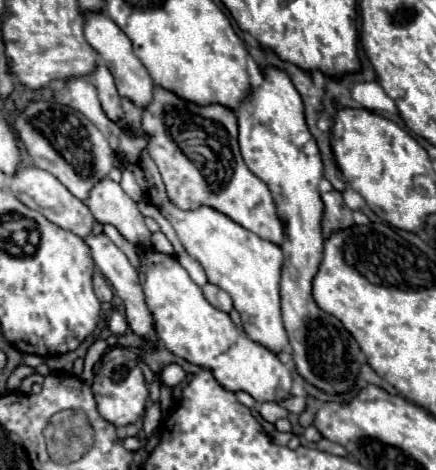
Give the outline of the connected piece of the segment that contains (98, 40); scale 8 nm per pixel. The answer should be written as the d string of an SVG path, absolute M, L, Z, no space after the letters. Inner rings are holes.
M85 14L85 22L87 22L85 40L99 52L103 64L113 74L119 96L131 100L137 108L145 108L145 104L149 104L149 100L153 100L153 80L151 80L147 68L141 64L141 60L133 54L131 40L127 38L127 34L105 14Z

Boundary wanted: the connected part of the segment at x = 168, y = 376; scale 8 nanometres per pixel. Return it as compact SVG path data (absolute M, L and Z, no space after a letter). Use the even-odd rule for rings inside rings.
M169 364L169 366L163 370L163 382L165 382L167 386L175 386L175 384L179 384L179 382L183 382L183 380L185 380L185 372L183 372L181 366Z

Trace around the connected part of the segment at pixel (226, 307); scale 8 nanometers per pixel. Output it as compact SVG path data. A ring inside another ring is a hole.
M205 284L205 286L203 286L203 294L205 294L205 298L207 298L215 308L219 308L219 310L223 310L223 312L231 312L231 308L233 308L231 296L229 296L227 292L223 292L221 288L217 288L217 286L213 286L213 284Z

